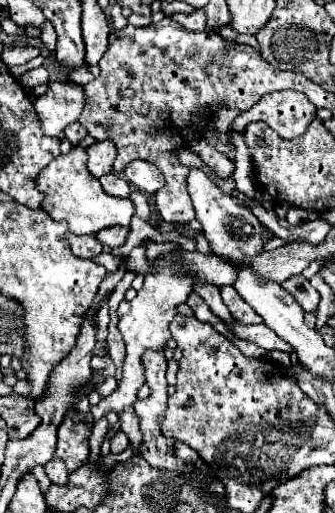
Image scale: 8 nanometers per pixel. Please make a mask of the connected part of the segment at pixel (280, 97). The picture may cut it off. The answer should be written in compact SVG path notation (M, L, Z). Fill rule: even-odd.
M270 92L260 98L248 112L242 112L232 124L230 132L242 134L250 122L266 122L282 138L298 138L306 134L310 122L316 118L316 106L302 92Z

